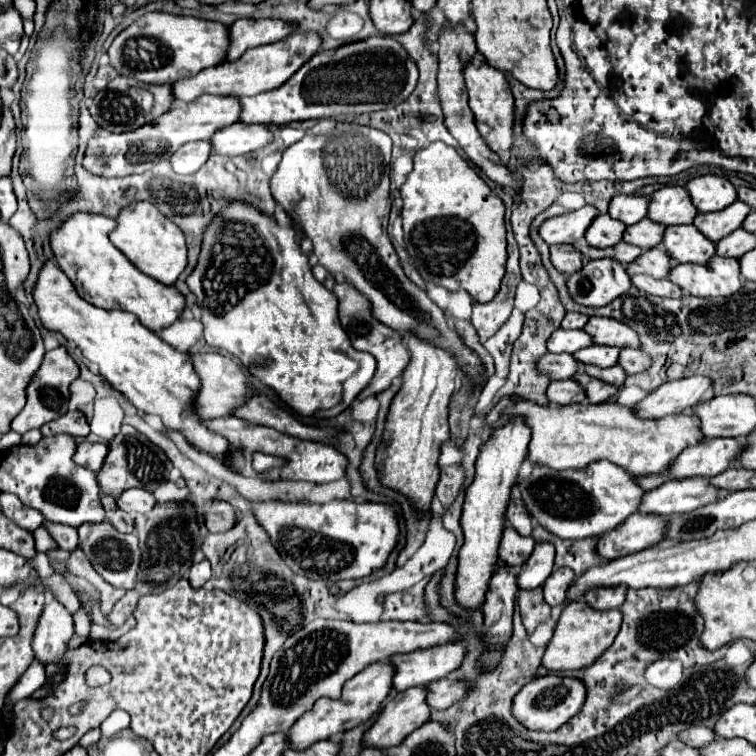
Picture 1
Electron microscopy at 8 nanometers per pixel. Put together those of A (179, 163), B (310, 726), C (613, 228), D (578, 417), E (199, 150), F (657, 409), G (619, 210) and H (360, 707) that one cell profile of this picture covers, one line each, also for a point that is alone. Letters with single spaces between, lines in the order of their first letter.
A E
B H
C
D
F
G

